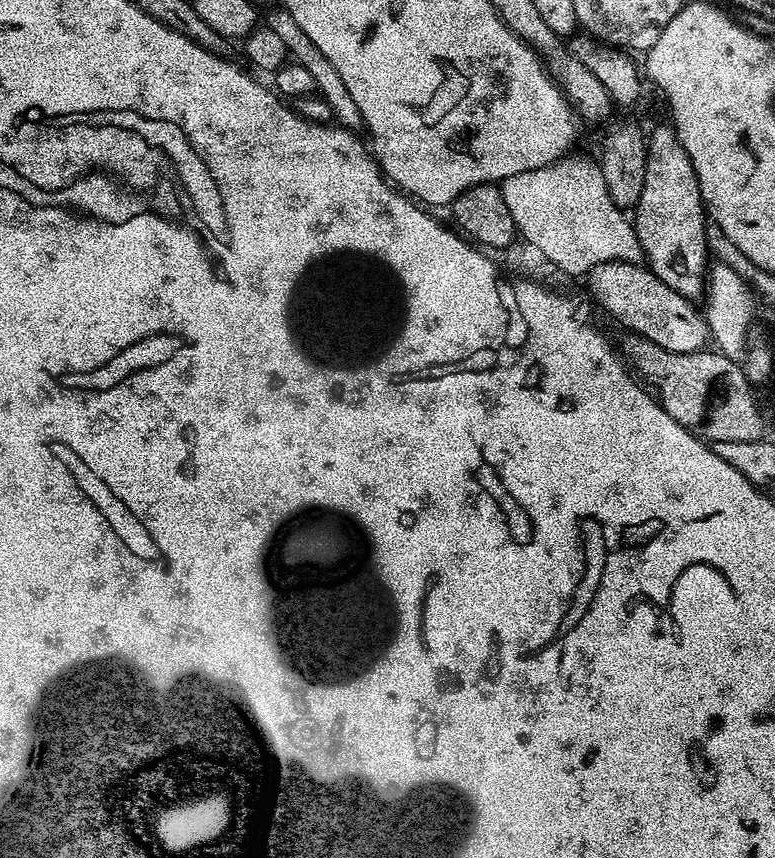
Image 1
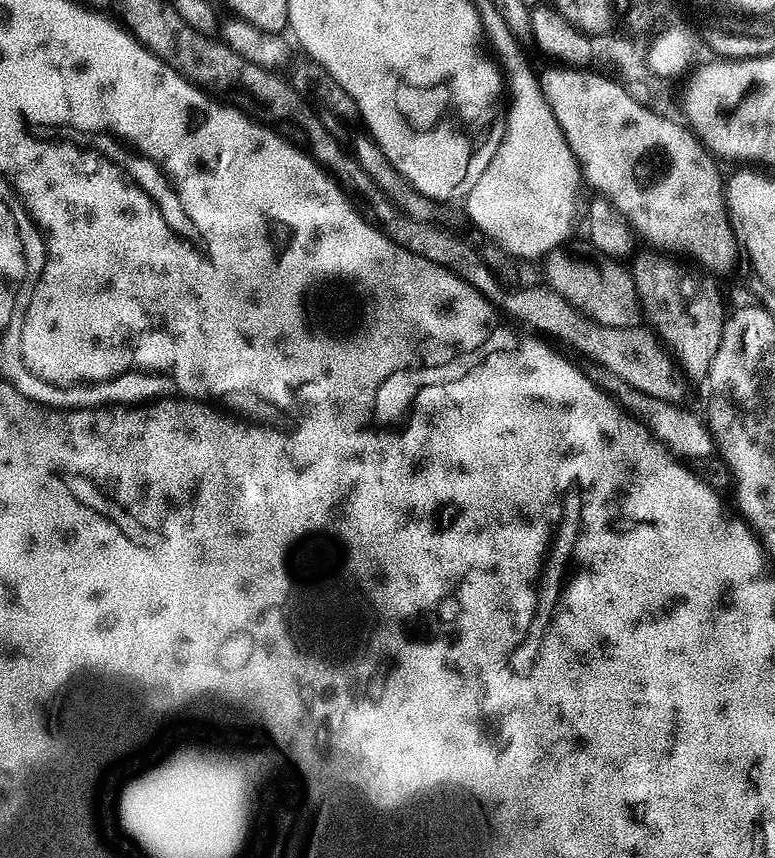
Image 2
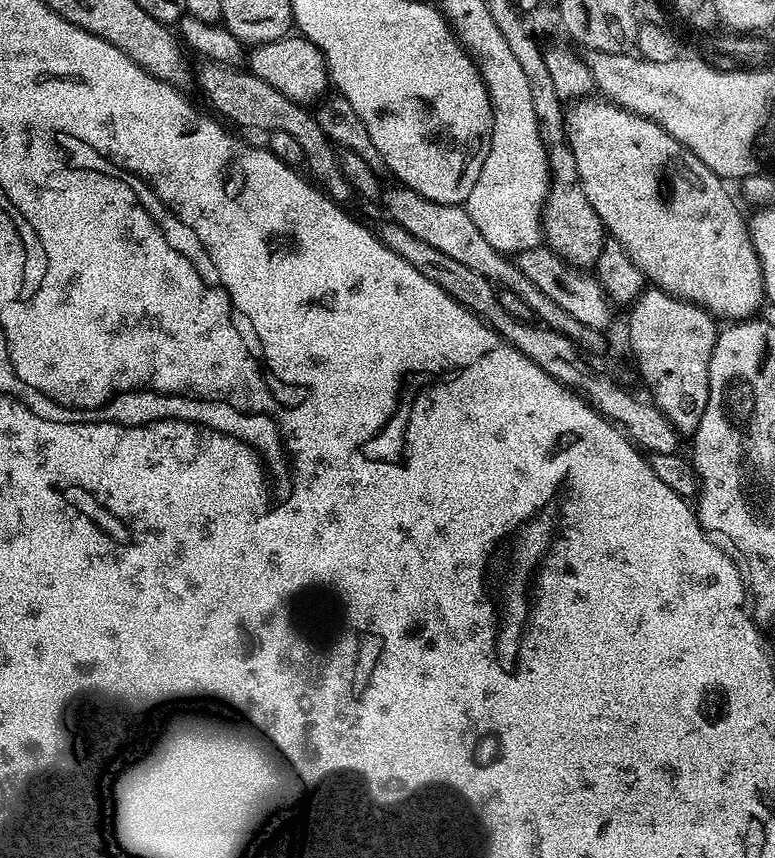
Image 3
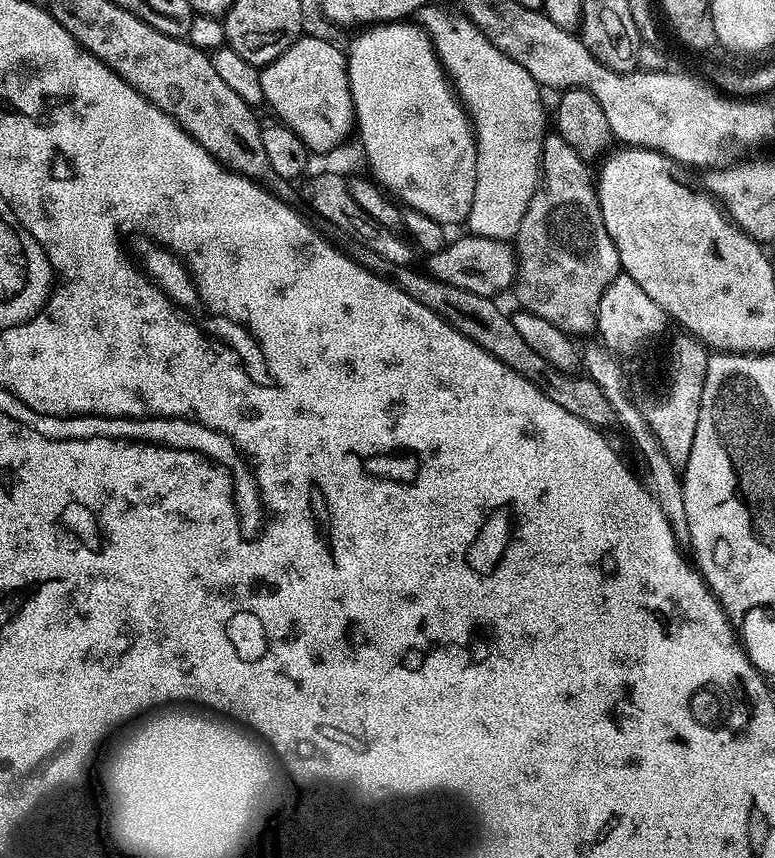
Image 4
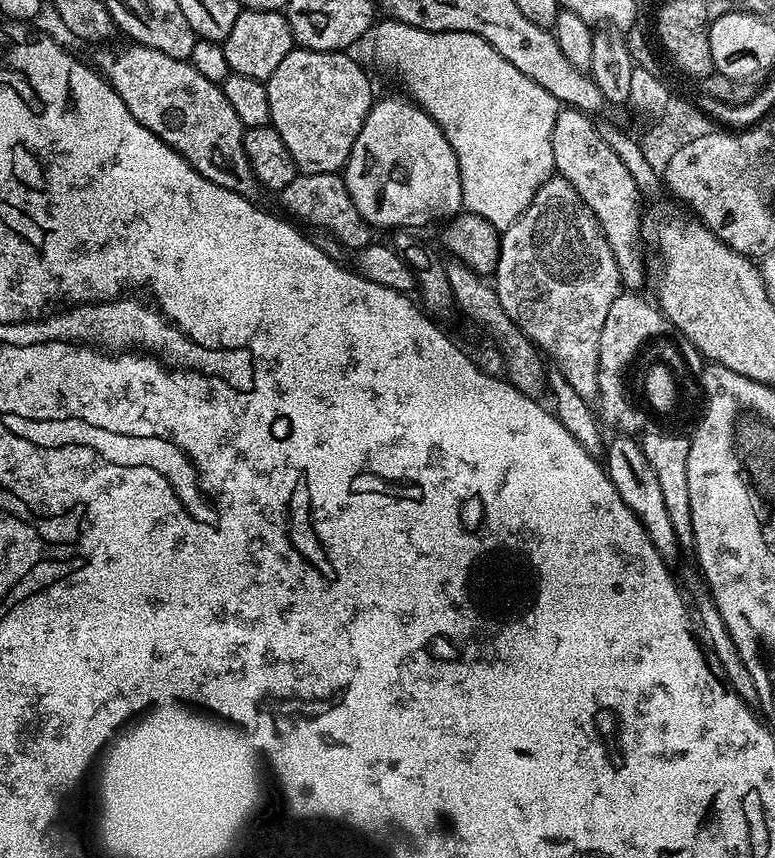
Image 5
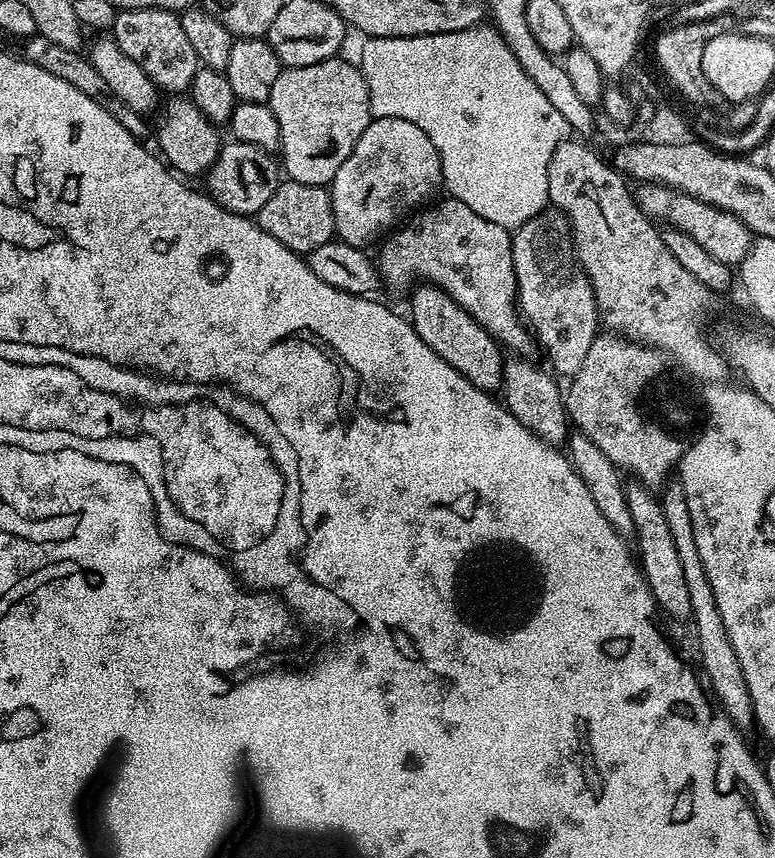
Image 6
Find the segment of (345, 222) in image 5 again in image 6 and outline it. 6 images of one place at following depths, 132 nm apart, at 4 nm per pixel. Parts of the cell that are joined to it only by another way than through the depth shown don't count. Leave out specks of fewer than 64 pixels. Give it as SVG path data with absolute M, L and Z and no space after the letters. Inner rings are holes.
M285 179L254 219L266 234L270 234L270 238L278 238L278 242L285 244L290 251L301 254L313 252L336 236L332 194L324 186L306 186L302 182Z

